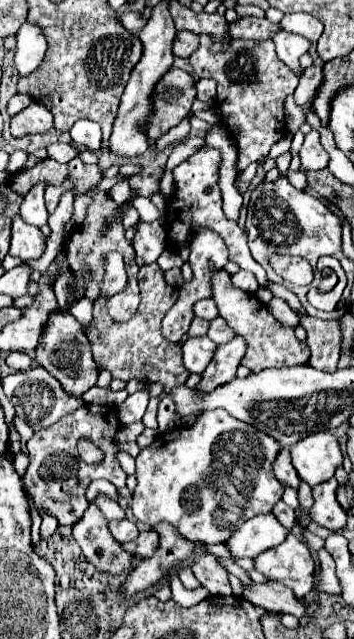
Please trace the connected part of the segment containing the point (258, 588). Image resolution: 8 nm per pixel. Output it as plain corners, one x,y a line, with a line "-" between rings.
277,581
255,583
253,587
245,587
243,599
275,613
291,613
297,619
303,619
307,615
307,605
303,605
303,601
295,597
293,589
287,589

